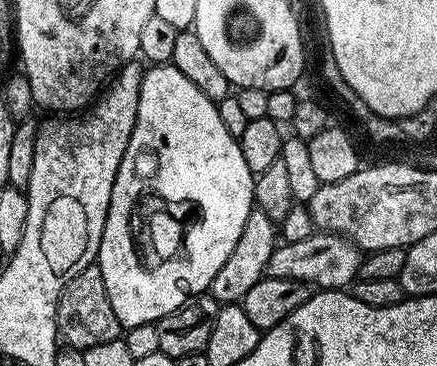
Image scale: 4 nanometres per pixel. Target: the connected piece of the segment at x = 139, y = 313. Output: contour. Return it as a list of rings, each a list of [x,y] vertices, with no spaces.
[[[155,64],[147,67],[140,82],[140,102],[136,110],[136,126],[132,130],[132,138],[128,142],[128,150],[124,150],[124,158],[118,167],[116,182],[112,186],[110,205],[106,211],[106,221],[102,231],[102,241],[98,247],[96,265],[103,274],[104,286],[107,287],[108,301],[123,329],[141,324],[152,324],[186,304],[193,296],[203,295],[209,289],[212,278],[216,278],[216,270],[228,262],[228,254],[236,246],[236,241],[244,230],[244,222],[248,222],[248,214],[255,207],[254,182],[255,173],[248,170],[248,162],[244,162],[244,154],[238,145],[238,137],[228,134],[224,122],[220,122],[218,105],[210,100],[195,86],[189,78],[184,78],[174,65]]]

